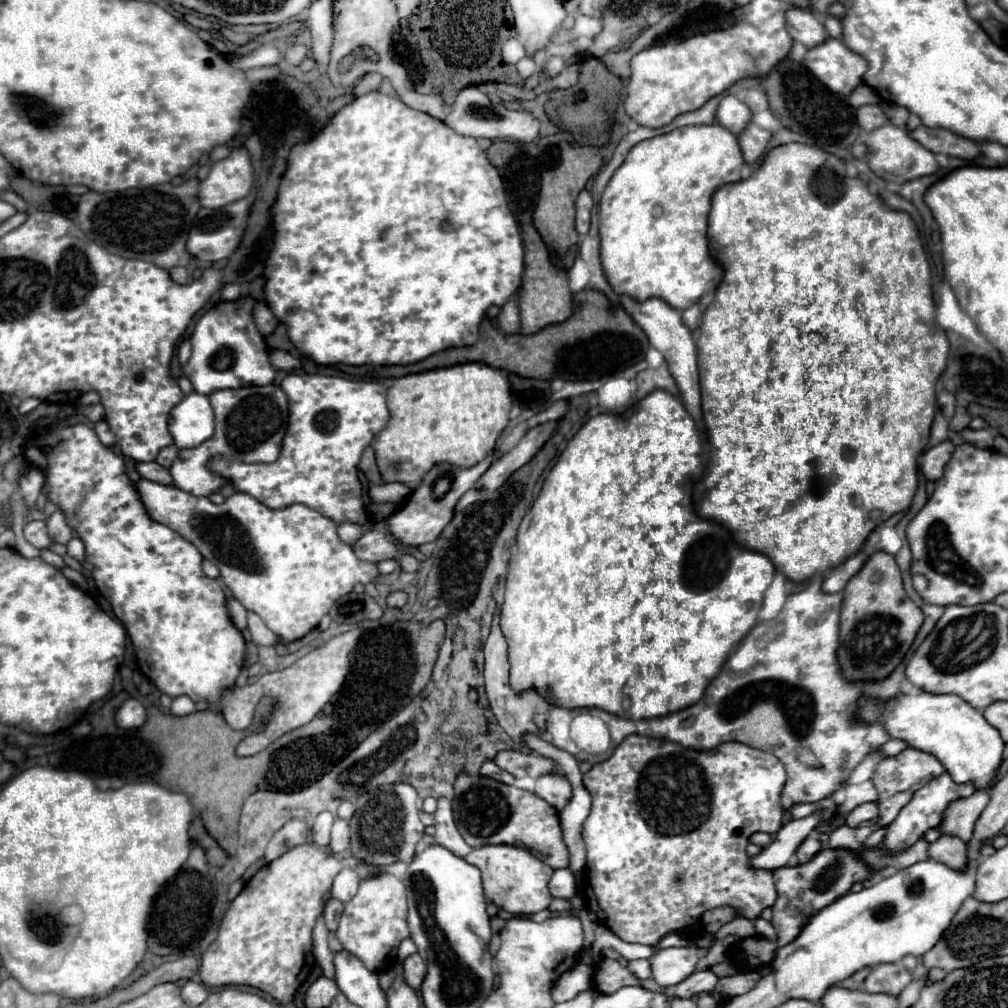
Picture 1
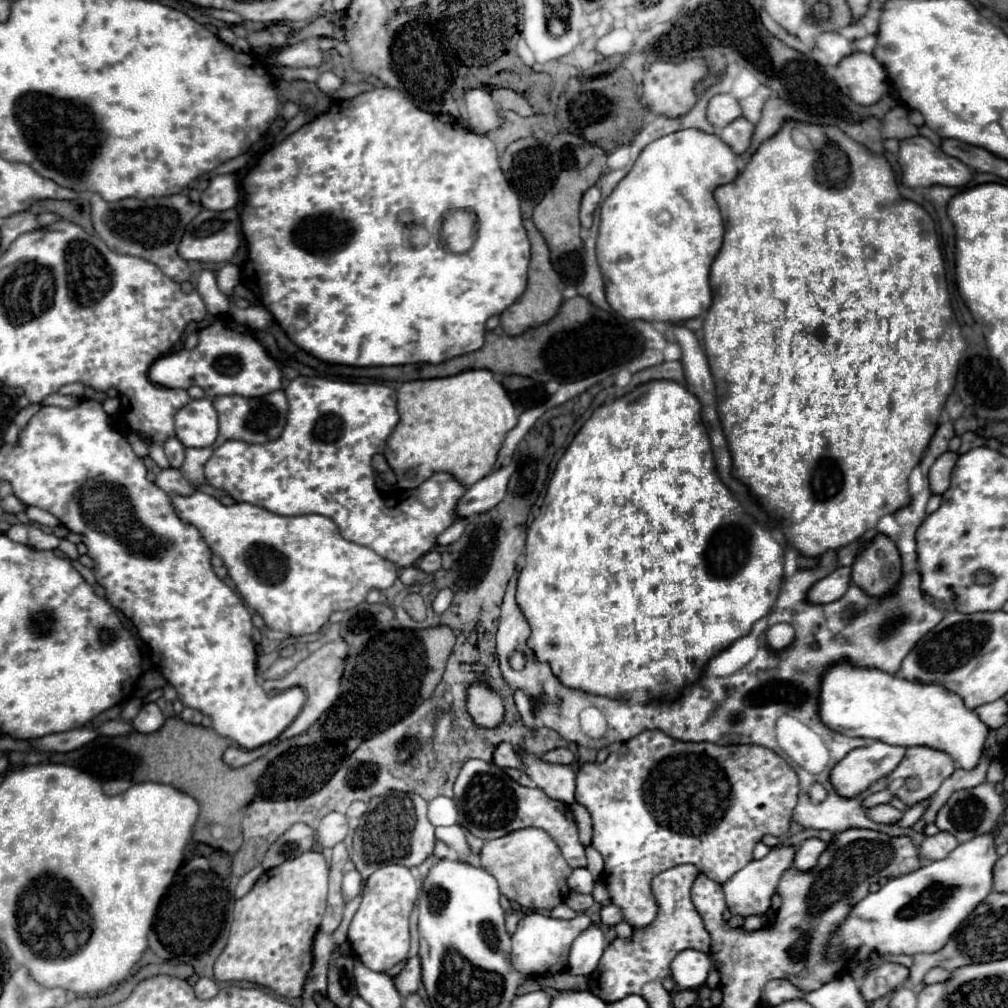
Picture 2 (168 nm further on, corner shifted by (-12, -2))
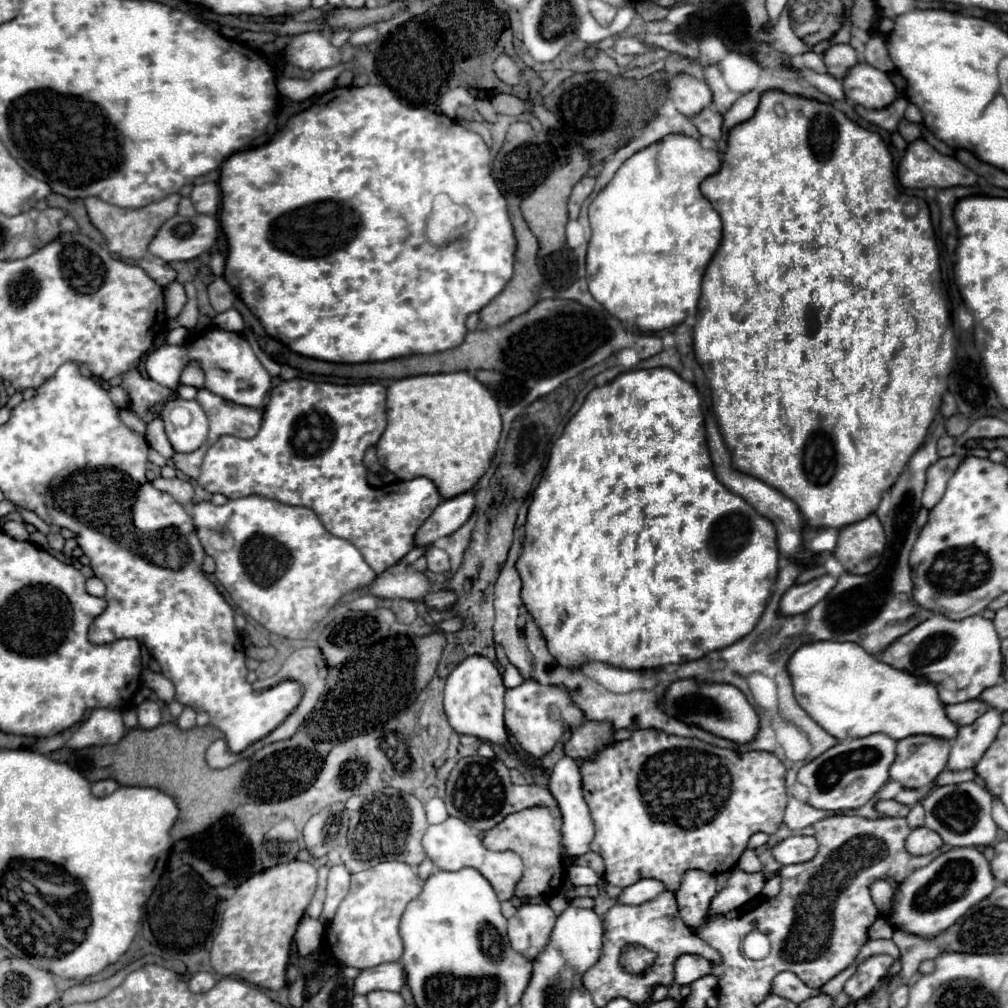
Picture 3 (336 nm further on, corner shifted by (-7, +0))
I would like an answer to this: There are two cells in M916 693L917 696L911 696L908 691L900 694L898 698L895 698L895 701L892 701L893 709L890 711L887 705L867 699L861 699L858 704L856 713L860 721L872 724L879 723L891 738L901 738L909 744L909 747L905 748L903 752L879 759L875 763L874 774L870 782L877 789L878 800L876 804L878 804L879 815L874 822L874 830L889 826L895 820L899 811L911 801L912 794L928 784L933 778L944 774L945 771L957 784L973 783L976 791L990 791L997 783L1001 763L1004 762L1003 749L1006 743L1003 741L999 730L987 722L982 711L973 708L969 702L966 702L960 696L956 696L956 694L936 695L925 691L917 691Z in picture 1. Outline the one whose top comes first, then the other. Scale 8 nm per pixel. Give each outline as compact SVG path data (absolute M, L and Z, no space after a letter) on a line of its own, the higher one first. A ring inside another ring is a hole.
M908 691L900 694L898 698L895 698L895 701L892 701L893 709L890 711L887 705L861 699L856 711L858 719L866 723L879 723L891 738L901 738L901 740L905 740L909 744L909 747L923 750L923 752L935 756L957 784L973 783L976 791L990 791L994 784L997 783L1001 763L1004 762L1003 749L1006 743L1003 741L999 730L987 722L982 711L973 708L969 702L966 702L960 696L956 696L956 694L936 695L925 691L917 691L916 693L917 696L911 696Z
M912 747L905 748L903 752L895 754L895 756L879 759L875 764L874 774L870 779L870 782L875 785L878 795L876 804L878 804L879 815L874 822L874 830L889 826L895 820L899 811L911 801L912 794L946 771L935 756Z

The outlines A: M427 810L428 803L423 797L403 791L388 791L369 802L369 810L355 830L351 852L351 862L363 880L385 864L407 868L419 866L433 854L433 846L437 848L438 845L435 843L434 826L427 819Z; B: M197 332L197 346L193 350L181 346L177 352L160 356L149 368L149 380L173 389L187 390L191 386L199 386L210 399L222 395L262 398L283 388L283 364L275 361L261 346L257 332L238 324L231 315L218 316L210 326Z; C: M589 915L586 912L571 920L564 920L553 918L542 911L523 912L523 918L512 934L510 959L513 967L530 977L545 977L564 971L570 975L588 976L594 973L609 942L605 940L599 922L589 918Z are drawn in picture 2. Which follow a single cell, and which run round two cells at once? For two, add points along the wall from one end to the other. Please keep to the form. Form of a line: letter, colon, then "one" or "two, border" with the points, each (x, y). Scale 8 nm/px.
A: one
B: one
C: two, border (594, 921), (585, 927), (570, 943), (565, 971)

